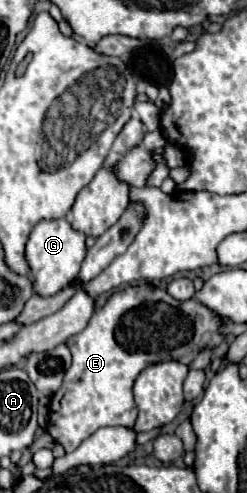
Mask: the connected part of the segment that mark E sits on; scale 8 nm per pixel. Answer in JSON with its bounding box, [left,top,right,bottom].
[47,284,225,452]

